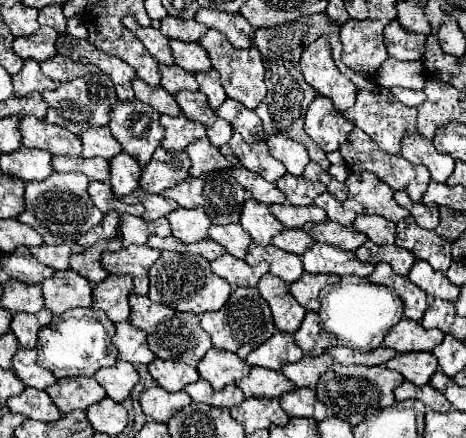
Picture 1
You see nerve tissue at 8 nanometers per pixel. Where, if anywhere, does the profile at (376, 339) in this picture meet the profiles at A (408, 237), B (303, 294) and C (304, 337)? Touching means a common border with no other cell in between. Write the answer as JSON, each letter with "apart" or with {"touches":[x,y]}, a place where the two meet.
{"A":"apart","B":{"touches":[322,290]},"C":{"touches":[326,330]}}

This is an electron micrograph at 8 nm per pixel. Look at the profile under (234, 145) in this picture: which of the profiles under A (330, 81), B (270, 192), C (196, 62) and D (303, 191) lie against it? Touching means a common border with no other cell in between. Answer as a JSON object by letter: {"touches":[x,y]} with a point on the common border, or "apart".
{"A":"apart","B":{"touches":[257,173]},"C":"apart","D":{"touches":[280,176]}}

